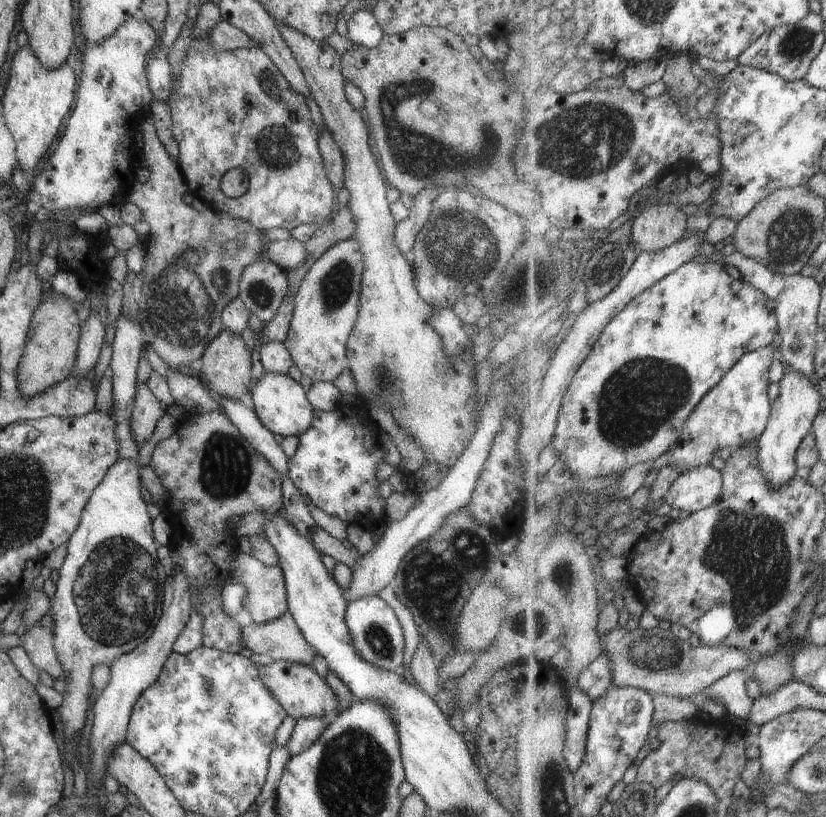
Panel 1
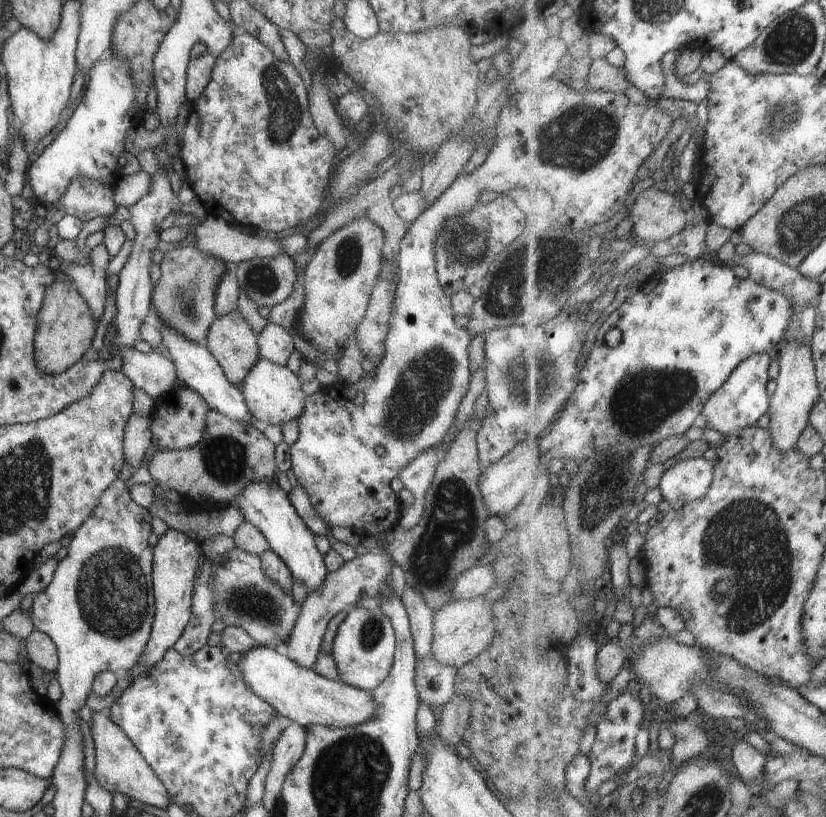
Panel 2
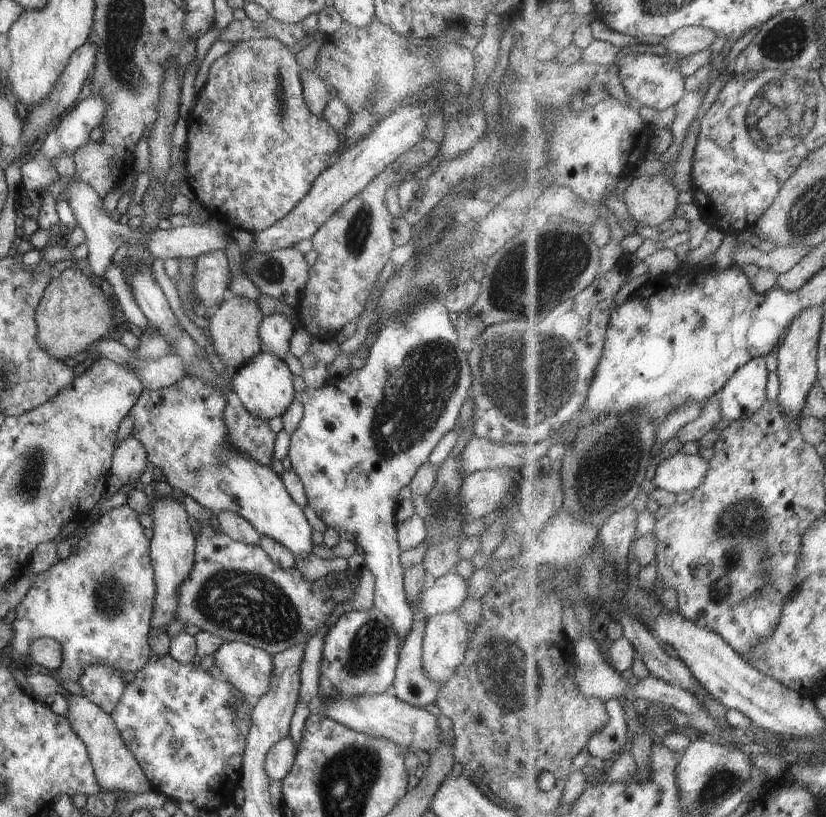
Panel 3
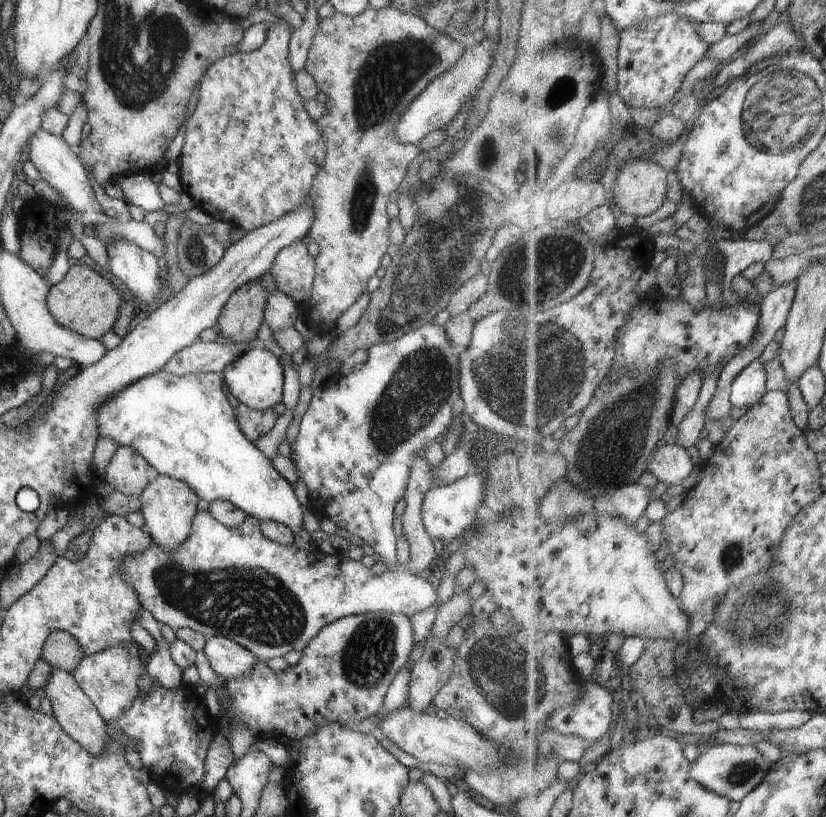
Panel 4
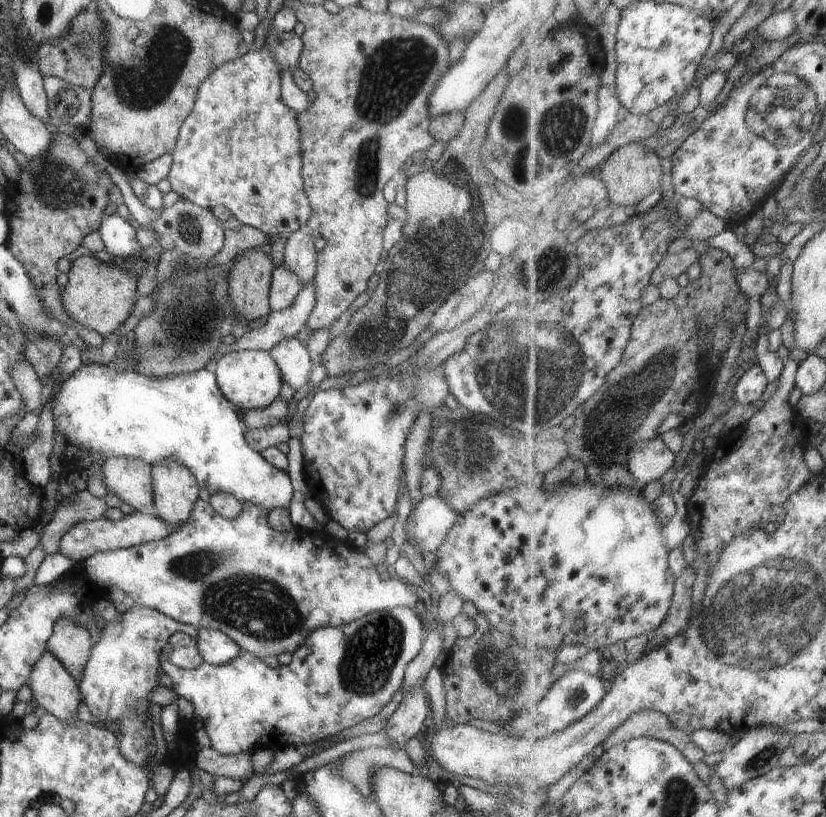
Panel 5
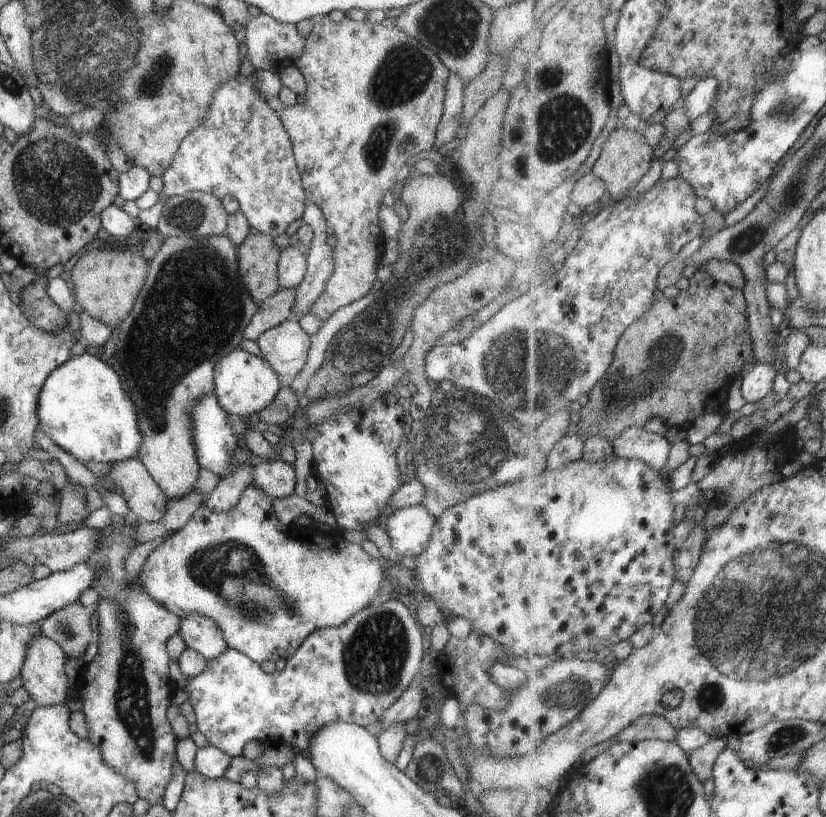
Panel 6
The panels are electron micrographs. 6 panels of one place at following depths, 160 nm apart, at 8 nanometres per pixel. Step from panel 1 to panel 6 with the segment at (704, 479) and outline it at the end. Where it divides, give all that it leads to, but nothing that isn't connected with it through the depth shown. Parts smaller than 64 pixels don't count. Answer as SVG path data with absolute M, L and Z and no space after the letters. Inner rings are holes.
M629 428L613 442L614 452L625 460L641 460L653 470L666 468L671 453L671 444L664 436L645 432L643 428Z

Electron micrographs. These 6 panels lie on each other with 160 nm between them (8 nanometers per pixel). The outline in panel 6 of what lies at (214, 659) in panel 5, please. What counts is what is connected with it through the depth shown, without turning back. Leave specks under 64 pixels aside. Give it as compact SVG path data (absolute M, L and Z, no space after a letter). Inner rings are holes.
M187 614L179 622L177 633L190 650L201 654L206 661L217 658L228 649L225 638L215 622L207 616Z

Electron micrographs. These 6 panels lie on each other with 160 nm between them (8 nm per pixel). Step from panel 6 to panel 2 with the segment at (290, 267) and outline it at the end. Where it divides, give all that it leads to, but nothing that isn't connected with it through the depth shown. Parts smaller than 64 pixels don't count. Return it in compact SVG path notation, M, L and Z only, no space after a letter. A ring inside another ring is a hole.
M267 323L256 336L258 358L276 365L286 366L287 357L293 352L292 335L281 325Z

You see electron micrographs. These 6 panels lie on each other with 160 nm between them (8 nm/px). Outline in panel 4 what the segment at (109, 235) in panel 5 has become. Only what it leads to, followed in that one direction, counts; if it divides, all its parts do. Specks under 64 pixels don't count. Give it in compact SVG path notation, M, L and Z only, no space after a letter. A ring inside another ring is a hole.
M123 238L109 242L105 250L109 258L107 270L121 280L128 295L136 297L137 301L151 303L161 288L159 259Z

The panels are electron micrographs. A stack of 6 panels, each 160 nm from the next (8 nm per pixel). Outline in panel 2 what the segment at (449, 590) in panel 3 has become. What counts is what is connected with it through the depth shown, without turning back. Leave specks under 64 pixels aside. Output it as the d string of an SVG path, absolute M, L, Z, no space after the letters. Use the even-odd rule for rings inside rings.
M489 564L469 567L453 581L450 600L469 600L483 595L494 585L494 578Z

